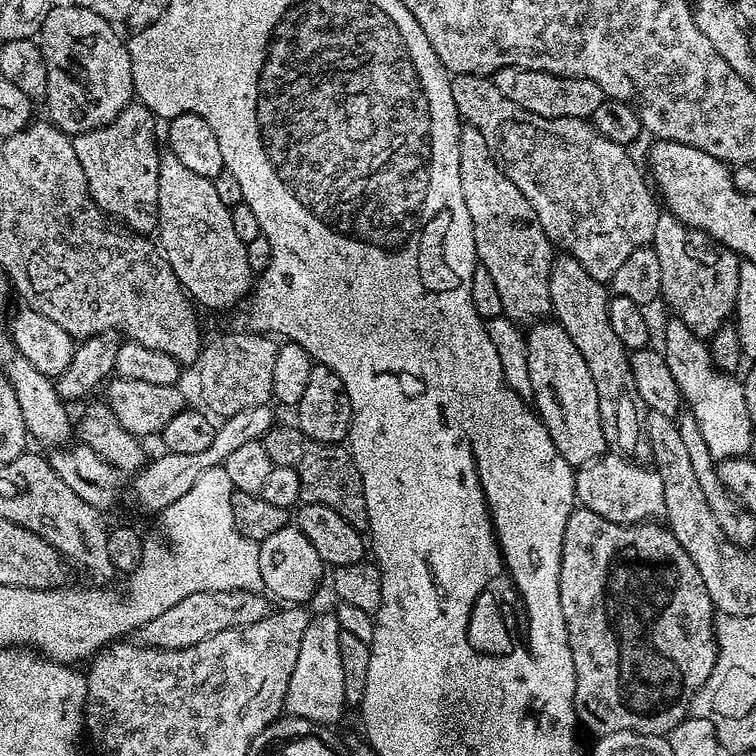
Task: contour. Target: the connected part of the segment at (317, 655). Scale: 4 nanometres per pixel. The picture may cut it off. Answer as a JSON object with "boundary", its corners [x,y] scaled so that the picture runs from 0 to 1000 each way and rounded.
{"boundary":[[[434,807],[409,819],[405,839],[399,839],[399,854],[394,858],[394,876],[389,876],[389,892],[384,892],[384,907],[378,913],[376,934],[380,946],[439,960],[458,940],[458,902],[452,897],[452,865],[447,861],[450,839],[443,808]]]}

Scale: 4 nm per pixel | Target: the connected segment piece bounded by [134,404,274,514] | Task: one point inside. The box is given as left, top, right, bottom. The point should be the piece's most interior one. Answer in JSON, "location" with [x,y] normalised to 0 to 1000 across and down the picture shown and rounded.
{"location":[213,636]}

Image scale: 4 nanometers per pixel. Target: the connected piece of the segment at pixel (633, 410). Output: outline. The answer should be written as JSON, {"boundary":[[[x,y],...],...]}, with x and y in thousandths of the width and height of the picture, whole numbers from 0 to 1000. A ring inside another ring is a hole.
{"boundary":[[[750,336],[737,337],[731,343],[728,399],[733,422],[746,433],[749,442],[754,442],[754,452],[765,458],[765,468],[770,468],[770,474],[775,474],[775,484],[780,484],[786,511],[791,511],[791,542],[806,594],[815,601],[836,601],[849,587],[849,540],[836,512],[832,462],[817,452],[807,431],[806,396],[806,382],[795,372],[780,368],[770,347]]]}

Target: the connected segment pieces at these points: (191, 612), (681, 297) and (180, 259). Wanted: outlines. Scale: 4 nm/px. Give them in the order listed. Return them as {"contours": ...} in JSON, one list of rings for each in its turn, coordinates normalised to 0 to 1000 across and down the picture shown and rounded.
{"contours":[[[[267,780],[262,786],[251,786],[241,791],[241,796],[230,796],[225,807],[218,807],[214,812],[209,812],[209,817],[193,823],[183,833],[183,847],[184,851],[193,852],[197,857],[241,860],[294,833],[323,831],[328,825],[341,823],[357,808],[353,792],[356,794],[356,790],[348,782]]],[[[882,278],[874,279],[870,299],[865,299],[860,327],[870,336],[870,357],[876,357],[873,392],[893,422],[927,447],[942,444],[970,422],[981,348],[971,331],[942,317],[929,304],[907,299]]],[[[218,200],[209,220],[209,327],[217,335],[222,351],[230,357],[235,373],[266,409],[307,407],[321,398],[336,380],[336,356],[325,341],[325,324],[310,310],[310,294],[304,294],[306,275],[288,263],[279,237],[257,230],[241,220],[229,201]]]]}

